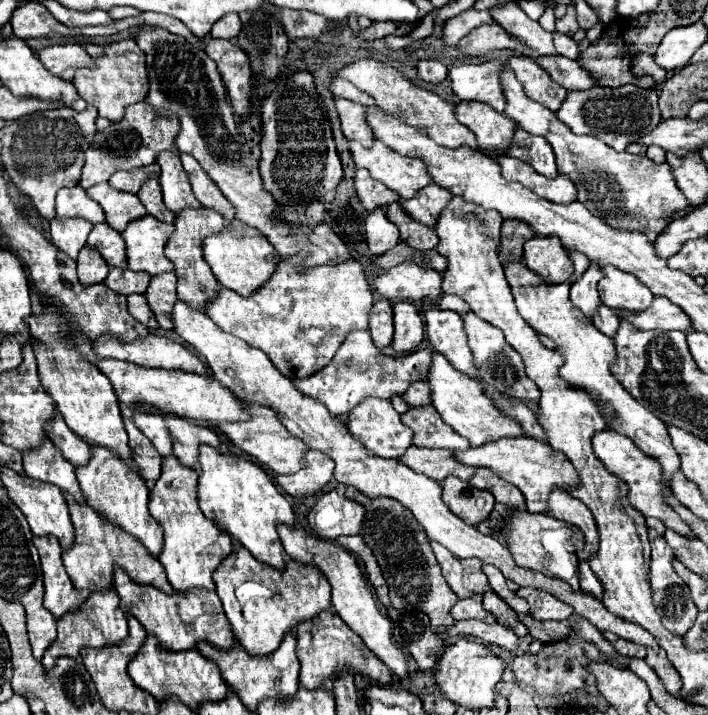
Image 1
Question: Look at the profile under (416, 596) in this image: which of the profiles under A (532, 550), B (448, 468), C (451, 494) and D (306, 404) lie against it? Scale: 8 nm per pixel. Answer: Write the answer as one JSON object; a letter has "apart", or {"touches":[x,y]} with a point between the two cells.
{"A":"apart","B":"apart","C":"apart","D":{"touches":[399,502]}}

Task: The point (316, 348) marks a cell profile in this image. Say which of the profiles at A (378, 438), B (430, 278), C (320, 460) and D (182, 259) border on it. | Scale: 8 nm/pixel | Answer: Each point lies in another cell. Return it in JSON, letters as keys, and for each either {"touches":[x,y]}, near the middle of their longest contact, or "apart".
{"A":"apart","B":{"touches":[372,289]},"C":"apart","D":{"touches":[210,296]}}

